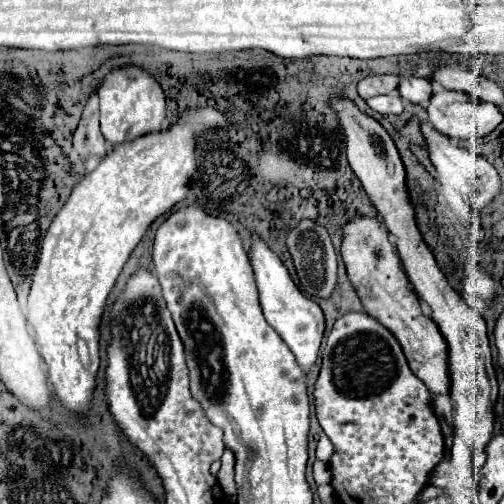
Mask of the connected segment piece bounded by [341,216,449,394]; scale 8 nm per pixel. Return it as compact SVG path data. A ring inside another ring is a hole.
M355 216L341 226L341 232L341 256L365 312L369 312L395 334L413 374L423 380L423 384L433 394L449 394L449 364L445 338L441 336L437 324L421 312L419 296L409 288L407 274L401 268L395 246L389 242L387 228L375 216Z

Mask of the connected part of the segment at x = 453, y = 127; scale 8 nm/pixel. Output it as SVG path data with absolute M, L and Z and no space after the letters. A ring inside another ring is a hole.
M451 90L433 94L433 98L429 100L429 106L427 106L427 116L429 116L431 126L437 132L441 132L441 134L445 134L445 136L449 136L453 140L477 140L477 138L485 138L503 120L503 114L497 110L495 104L481 102L475 96L469 96L465 92L451 92Z

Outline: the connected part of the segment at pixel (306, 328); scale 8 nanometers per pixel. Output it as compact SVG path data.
M251 234L249 258L251 258L253 272L255 272L255 282L257 282L257 290L259 290L259 302L261 302L261 308L263 308L263 314L265 314L267 322L287 342L287 346L291 348L291 352L297 358L299 366L305 372L309 372L309 368L317 360L321 338L323 338L323 332L325 332L325 318L323 318L323 312L321 312L319 304L309 300L309 298L305 298L299 292L299 288L291 280L287 268L279 260L279 256L261 240L259 234Z

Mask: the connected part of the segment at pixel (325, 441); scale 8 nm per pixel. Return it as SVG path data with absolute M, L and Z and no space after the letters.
M321 434L319 442L317 442L317 460L327 462L327 460L331 458L331 454L333 454L333 444L331 444L331 440L329 440L325 434Z

